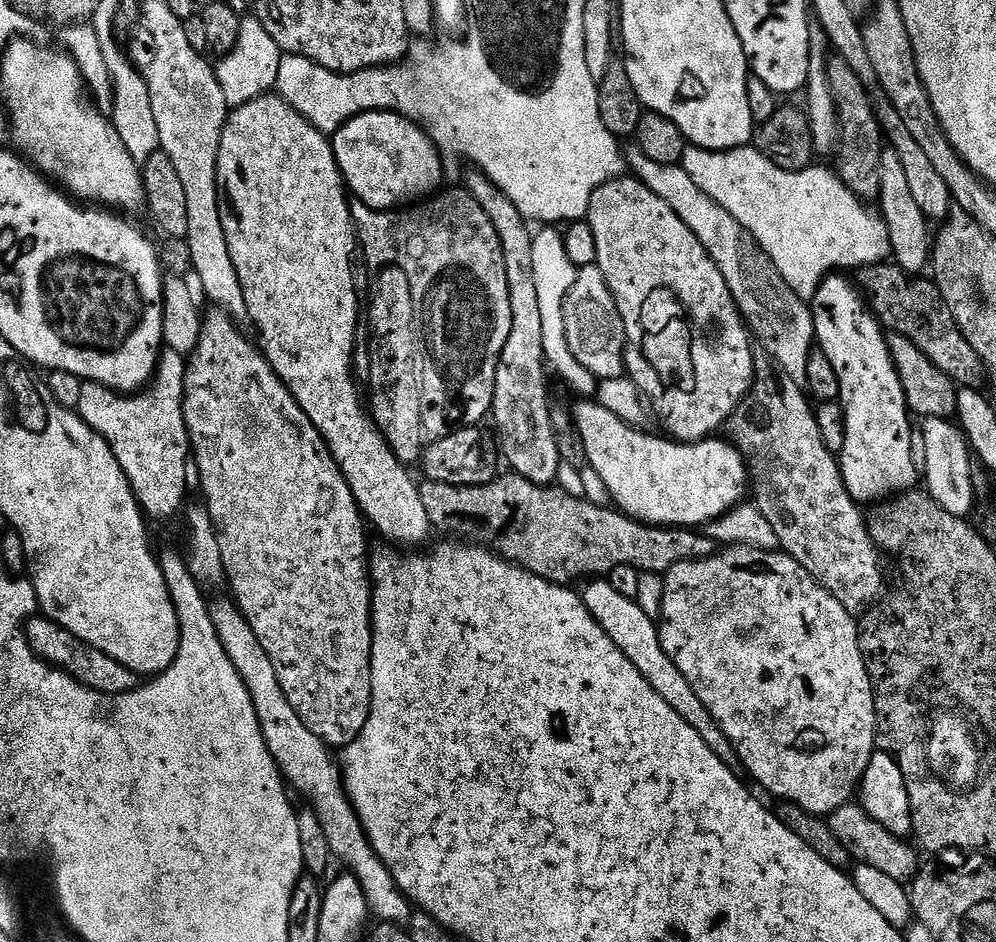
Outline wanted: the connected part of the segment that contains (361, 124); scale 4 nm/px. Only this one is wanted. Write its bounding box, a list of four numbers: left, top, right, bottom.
[331,112,445,212]

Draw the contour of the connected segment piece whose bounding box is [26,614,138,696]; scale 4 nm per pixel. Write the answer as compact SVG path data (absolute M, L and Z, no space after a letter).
M37 614L26 625L28 644L35 650L37 656L47 660L49 664L69 672L74 679L82 682L86 687L93 688L107 696L121 696L134 691L138 686L138 677L122 662L114 662L110 654L102 654L102 650L94 650L86 642L76 640L70 630L58 626L43 614Z

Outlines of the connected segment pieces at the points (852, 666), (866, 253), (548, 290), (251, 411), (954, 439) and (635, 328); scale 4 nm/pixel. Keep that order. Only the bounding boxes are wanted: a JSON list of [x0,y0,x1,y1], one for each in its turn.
[[659,544,876,818],[682,146,892,302],[532,226,598,398],[184,310,372,746],[922,418,976,517],[586,174,756,444]]

